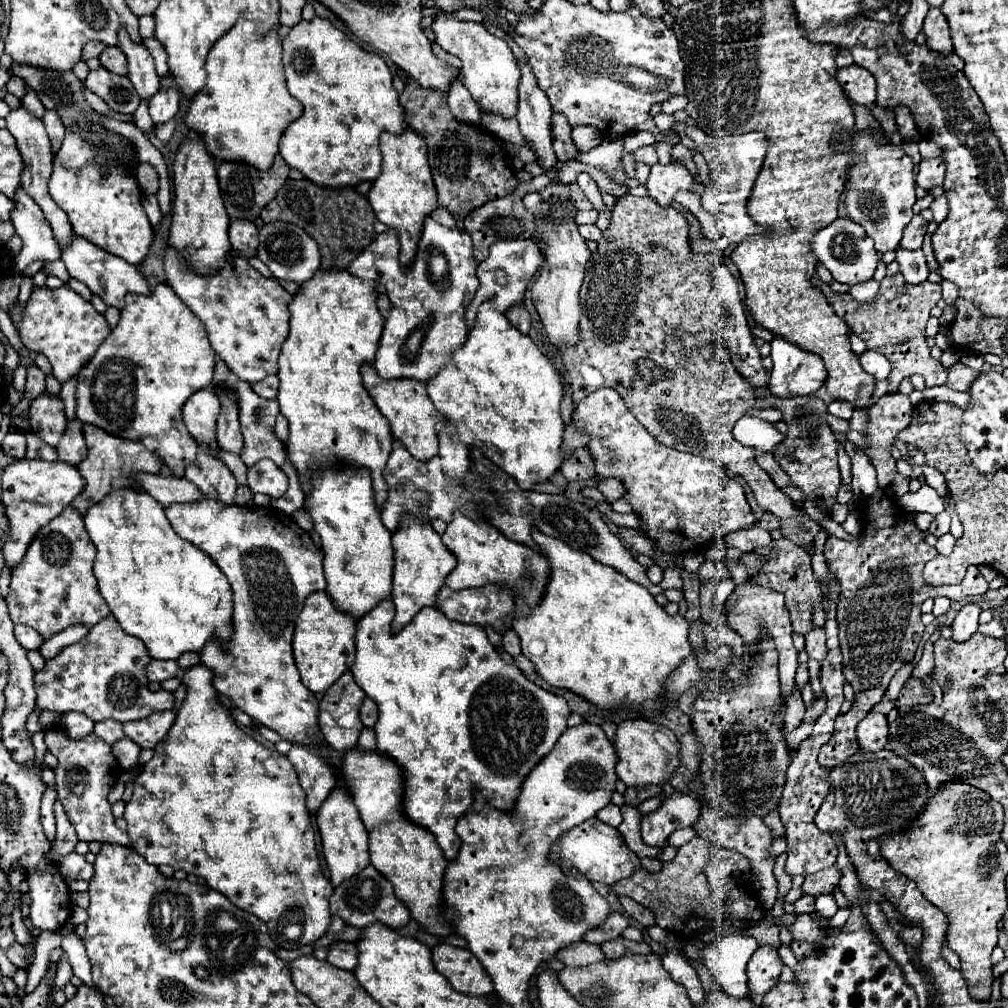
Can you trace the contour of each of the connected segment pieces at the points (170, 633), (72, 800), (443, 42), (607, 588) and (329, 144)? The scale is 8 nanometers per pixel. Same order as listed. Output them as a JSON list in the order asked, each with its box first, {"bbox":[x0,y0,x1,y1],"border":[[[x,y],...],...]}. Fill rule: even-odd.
[{"bbox":[83,489,233,659],"border":[[[117,489],[111,491],[101,503],[89,507],[83,519],[85,529],[97,547],[93,571],[99,581],[99,591],[123,631],[139,637],[147,645],[153,659],[177,659],[185,651],[201,651],[213,635],[217,635],[217,639],[229,637],[233,601],[225,575],[203,551],[173,531],[161,503],[145,491]]]},{"bbox":[45,727,131,845],"border":[[[59,727],[45,731],[45,743],[59,761],[55,769],[57,795],[65,807],[71,825],[77,831],[77,837],[87,843],[101,841],[101,843],[131,845],[127,833],[117,829],[115,817],[111,813],[111,803],[107,801],[107,793],[117,781],[117,769],[121,769],[115,757],[111,755],[111,747],[97,735],[87,735],[81,741],[71,741]]]},{"bbox":[433,11,521,119],"border":[[[439,11],[433,21],[435,41],[451,55],[461,59],[461,75],[459,81],[469,89],[471,97],[477,101],[481,111],[511,119],[517,115],[517,87],[521,79],[521,69],[517,65],[515,55],[509,45],[491,35],[481,23],[473,21],[457,21],[451,13]]]},{"bbox":[513,531,691,715],"border":[[[533,531],[533,539],[549,561],[549,581],[535,607],[527,607],[523,597],[517,597],[517,609],[525,613],[517,615],[513,631],[521,639],[523,655],[537,667],[539,675],[549,685],[569,689],[601,709],[633,707],[645,709],[645,715],[655,711],[667,675],[691,653],[687,621],[681,615],[667,615],[643,585],[625,579],[625,575],[609,565],[593,561],[591,555],[575,551],[567,543],[561,543],[561,539],[541,535],[541,531]]]},{"bbox":[279,19,403,187],"border":[[[301,19],[283,39],[283,65],[289,93],[303,105],[303,115],[281,135],[279,153],[289,167],[327,187],[373,181],[381,171],[379,133],[401,133],[403,109],[383,57],[369,55],[329,19]]]}]

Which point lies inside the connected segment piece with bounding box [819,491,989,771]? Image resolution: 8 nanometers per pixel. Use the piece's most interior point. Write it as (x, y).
(879, 615)

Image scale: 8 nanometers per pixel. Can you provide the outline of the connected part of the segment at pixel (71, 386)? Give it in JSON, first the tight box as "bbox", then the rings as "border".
{"bbox":[59,379,75,419],"border":[[[71,379],[71,381],[67,381],[63,387],[61,387],[61,393],[59,393],[59,397],[63,399],[63,403],[65,403],[65,415],[69,417],[69,419],[73,419],[73,415],[75,415],[75,379]]]}

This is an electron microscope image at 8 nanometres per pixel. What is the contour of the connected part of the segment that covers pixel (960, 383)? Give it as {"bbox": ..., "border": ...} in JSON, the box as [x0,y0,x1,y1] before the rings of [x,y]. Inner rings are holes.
{"bbox":[947,361,977,391],"border":[[[957,361],[955,365],[949,367],[949,379],[947,379],[947,387],[955,389],[955,391],[969,391],[969,385],[973,385],[973,379],[977,377],[977,371],[963,365],[961,361]]]}

